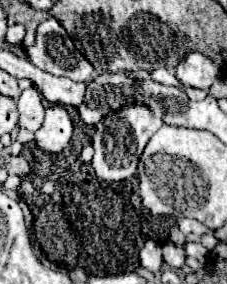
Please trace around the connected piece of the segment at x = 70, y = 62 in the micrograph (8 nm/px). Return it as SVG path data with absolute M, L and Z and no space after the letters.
M47 18L39 24L35 44L27 48L27 58L37 68L73 82L85 82L93 76L93 66L75 48L71 36L55 18Z

